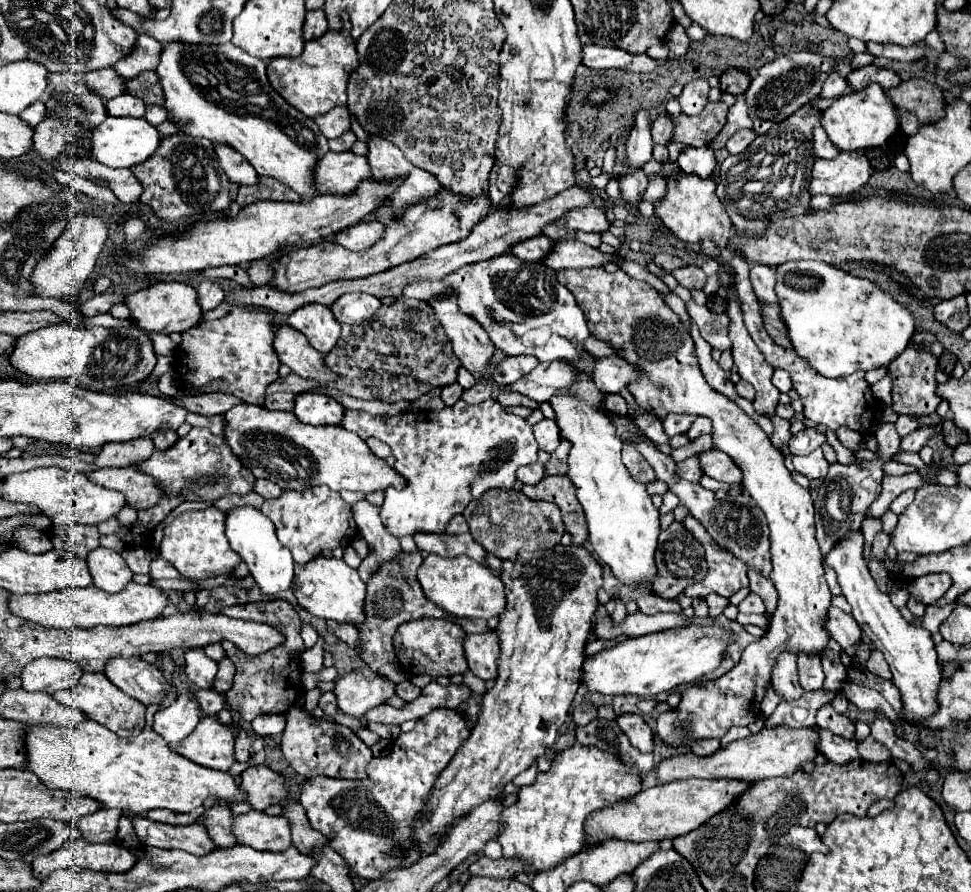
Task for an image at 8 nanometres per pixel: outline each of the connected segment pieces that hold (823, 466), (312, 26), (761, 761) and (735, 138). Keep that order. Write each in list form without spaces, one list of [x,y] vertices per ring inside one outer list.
[[[813,450],[807,456],[793,456],[793,466],[799,474],[807,476],[809,480],[819,480],[823,478],[823,474],[827,474],[829,464],[825,462],[825,456],[821,450]]]
[[[307,10],[305,14],[305,22],[303,22],[303,38],[311,40],[311,38],[319,38],[327,32],[327,20],[323,10]]]
[[[779,726],[775,730],[763,728],[759,734],[747,736],[743,740],[735,740],[709,756],[695,756],[693,752],[687,752],[687,754],[665,758],[657,766],[655,774],[659,784],[669,784],[681,778],[757,782],[775,776],[791,776],[805,762],[811,762],[817,756],[815,742],[817,742],[817,734],[813,728],[803,728],[803,730],[785,730],[785,726]]]
[[[739,130],[727,140],[725,148],[729,154],[743,154],[743,150],[747,150],[747,146],[755,140],[755,136],[757,134],[753,130]]]

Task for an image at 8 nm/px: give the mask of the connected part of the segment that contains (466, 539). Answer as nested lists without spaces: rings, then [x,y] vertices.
[[[419,532],[413,536],[415,544],[419,550],[423,552],[431,552],[431,554],[439,554],[439,556],[469,556],[477,562],[485,562],[485,550],[473,542],[471,534],[427,534],[427,532]]]

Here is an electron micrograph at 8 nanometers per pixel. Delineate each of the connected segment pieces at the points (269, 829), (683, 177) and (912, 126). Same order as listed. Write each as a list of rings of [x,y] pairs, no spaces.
[[[247,812],[235,816],[231,832],[239,844],[255,850],[283,852],[291,846],[291,828],[283,816],[269,816],[265,812]]]
[[[671,174],[665,176],[667,190],[661,200],[655,202],[655,214],[661,218],[665,228],[683,240],[687,246],[695,246],[701,238],[711,238],[719,246],[727,246],[727,238],[731,236],[731,220],[725,212],[725,206],[715,194],[713,178],[699,178],[697,174]]]
[[[911,78],[887,90],[887,98],[895,104],[899,114],[899,130],[915,134],[919,126],[937,122],[943,116],[945,100],[939,86],[923,78]]]

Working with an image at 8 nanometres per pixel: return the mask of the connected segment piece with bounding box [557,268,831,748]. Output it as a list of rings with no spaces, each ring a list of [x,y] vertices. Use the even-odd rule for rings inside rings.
[[[569,268],[559,270],[557,280],[575,296],[591,334],[609,342],[617,350],[619,358],[641,370],[641,380],[627,384],[637,406],[659,418],[669,412],[709,418],[713,424],[713,448],[725,452],[739,466],[743,472],[743,488],[767,516],[773,564],[769,578],[779,596],[767,634],[743,650],[741,660],[733,670],[721,678],[691,684],[683,692],[679,706],[657,718],[657,734],[665,744],[675,748],[685,744],[685,736],[687,744],[701,738],[723,738],[731,726],[747,726],[759,716],[759,704],[771,682],[771,670],[777,654],[821,654],[829,642],[829,634],[823,630],[823,616],[831,606],[831,592],[823,576],[823,554],[815,540],[811,492],[793,482],[791,472],[783,464],[781,452],[771,444],[759,424],[733,400],[715,392],[707,384],[697,356],[693,354],[693,340],[685,324],[663,302],[657,290],[645,282],[629,278],[623,270],[609,274],[603,268]]]

